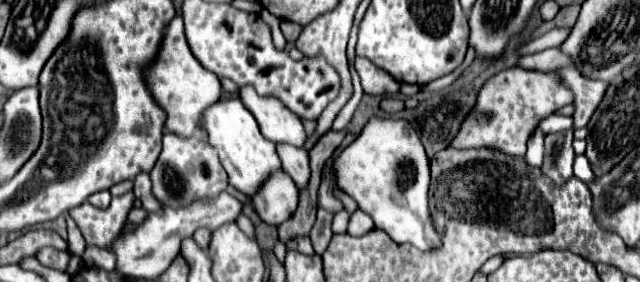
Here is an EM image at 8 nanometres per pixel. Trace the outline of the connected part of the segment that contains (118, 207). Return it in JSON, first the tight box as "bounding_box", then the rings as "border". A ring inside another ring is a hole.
{"bounding_box":[69,191,135,248],"border":[[[130,191],[121,196],[112,197],[111,204],[103,210],[91,206],[89,202],[83,202],[83,206],[77,206],[69,214],[77,222],[87,244],[105,248],[111,244],[115,234],[121,232],[127,212],[132,208],[134,201],[135,196]]]}

